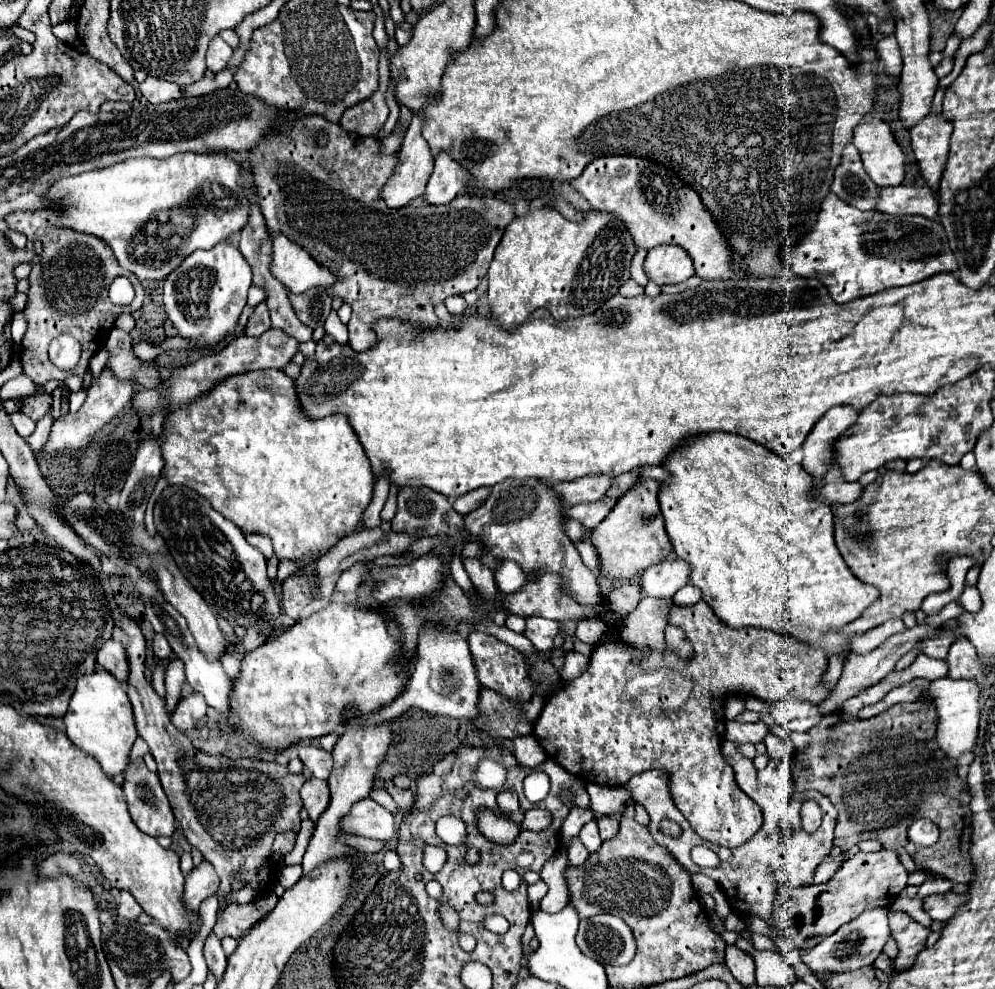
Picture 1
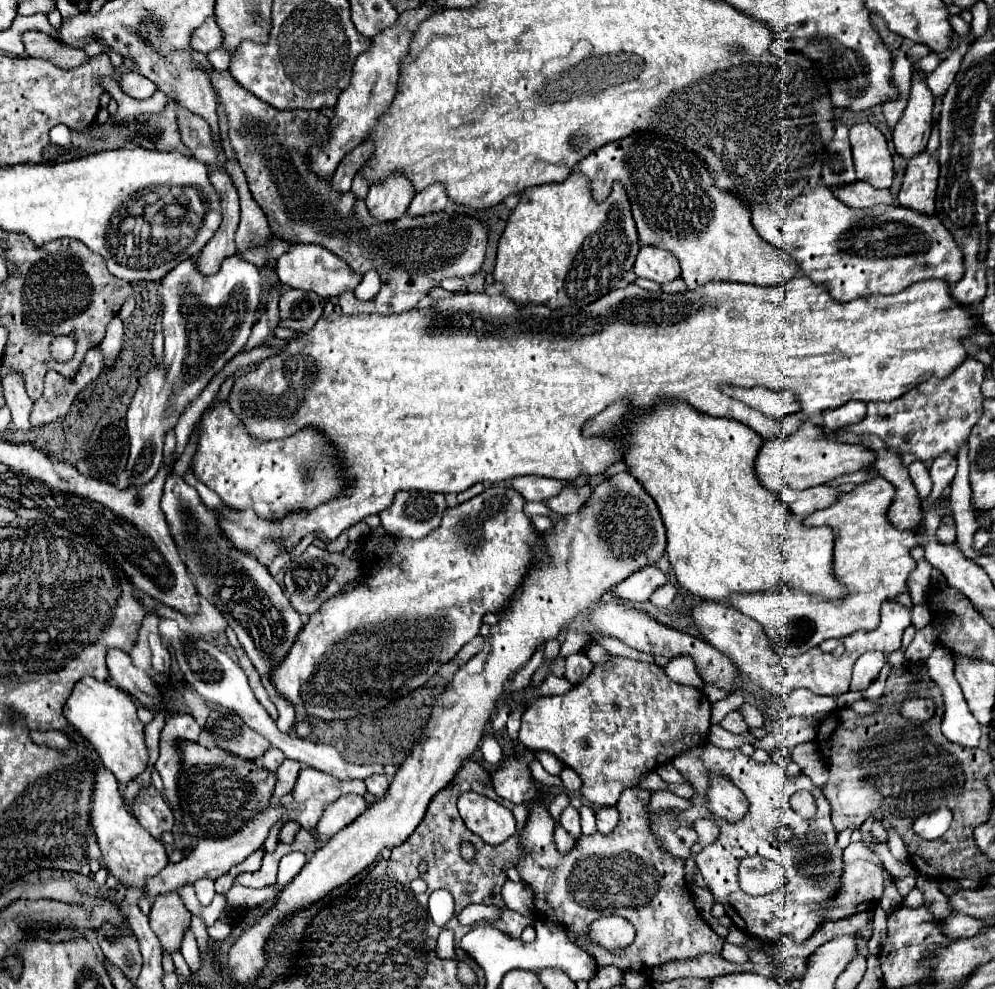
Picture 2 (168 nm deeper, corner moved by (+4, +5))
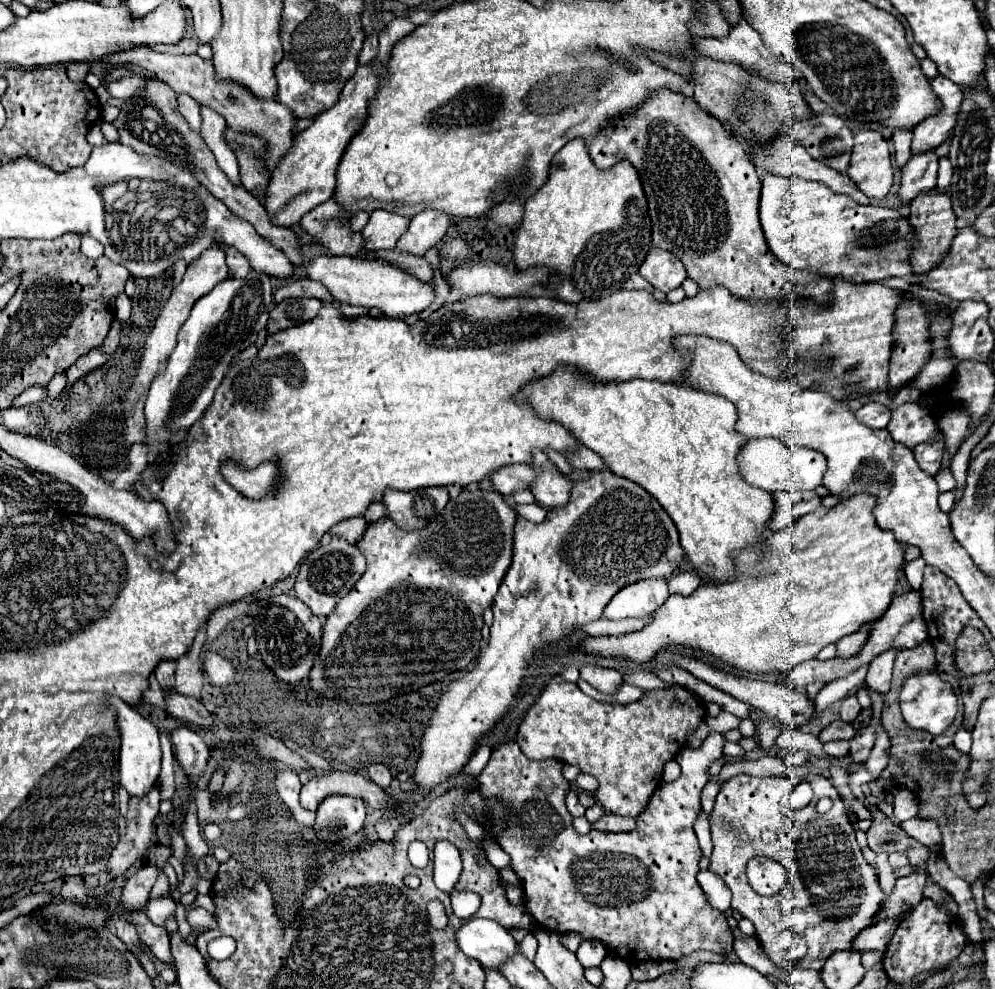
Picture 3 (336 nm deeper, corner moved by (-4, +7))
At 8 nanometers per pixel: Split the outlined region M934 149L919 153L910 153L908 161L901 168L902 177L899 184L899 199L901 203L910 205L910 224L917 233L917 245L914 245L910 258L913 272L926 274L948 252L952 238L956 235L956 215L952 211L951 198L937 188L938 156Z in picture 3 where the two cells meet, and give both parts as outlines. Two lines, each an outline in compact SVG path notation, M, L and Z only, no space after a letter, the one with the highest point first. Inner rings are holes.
M934 149L910 153L908 161L901 168L902 180L897 193L901 203L909 203L917 198L919 193L932 190L937 186L939 157L936 155Z
M932 188L919 193L917 198L908 203L910 205L910 224L917 233L917 245L914 245L910 258L913 272L926 274L948 252L952 238L956 235L956 215L952 211L951 198L940 188Z

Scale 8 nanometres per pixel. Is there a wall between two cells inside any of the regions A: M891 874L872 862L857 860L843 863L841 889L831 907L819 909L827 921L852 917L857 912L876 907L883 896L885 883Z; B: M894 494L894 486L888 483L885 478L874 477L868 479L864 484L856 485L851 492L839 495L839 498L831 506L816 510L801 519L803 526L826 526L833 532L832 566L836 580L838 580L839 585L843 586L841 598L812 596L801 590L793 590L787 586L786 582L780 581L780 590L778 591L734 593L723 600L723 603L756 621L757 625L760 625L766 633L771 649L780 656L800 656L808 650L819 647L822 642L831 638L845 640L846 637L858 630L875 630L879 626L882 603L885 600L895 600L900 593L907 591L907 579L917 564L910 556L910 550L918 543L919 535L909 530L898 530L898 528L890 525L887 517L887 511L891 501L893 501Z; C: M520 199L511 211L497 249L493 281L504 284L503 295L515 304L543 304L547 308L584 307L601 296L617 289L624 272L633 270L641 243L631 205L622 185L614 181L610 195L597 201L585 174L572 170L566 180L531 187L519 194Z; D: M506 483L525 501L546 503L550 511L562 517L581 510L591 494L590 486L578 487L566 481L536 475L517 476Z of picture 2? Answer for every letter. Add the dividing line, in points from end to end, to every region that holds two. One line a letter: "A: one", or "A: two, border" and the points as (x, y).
A: one
B: one
C: one
D: two, border (567, 484), (548, 497), (545, 502)

